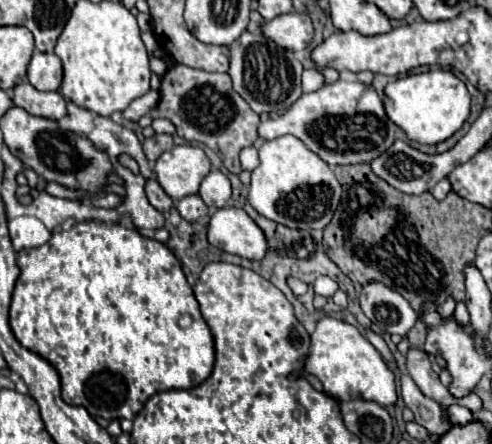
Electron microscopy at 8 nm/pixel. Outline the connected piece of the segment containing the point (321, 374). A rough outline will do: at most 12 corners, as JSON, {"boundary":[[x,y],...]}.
{"boundary":[[318,321],[304,371],[340,401],[396,403],[394,373],[356,327]]}

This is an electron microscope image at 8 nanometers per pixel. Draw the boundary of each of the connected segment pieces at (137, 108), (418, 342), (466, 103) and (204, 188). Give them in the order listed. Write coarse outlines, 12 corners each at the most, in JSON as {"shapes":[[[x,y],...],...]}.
{"shapes":[[[150,89],[134,99],[122,117],[138,121],[160,99],[158,91]],[[418,323],[408,331],[412,347],[422,349],[424,325]],[[430,69],[384,87],[386,115],[436,145],[470,113],[454,73]],[[210,171],[198,195],[210,209],[230,199],[230,181],[222,171]]]}

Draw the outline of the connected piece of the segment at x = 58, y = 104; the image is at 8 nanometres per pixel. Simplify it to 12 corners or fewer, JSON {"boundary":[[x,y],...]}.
{"boundary":[[30,83],[14,87],[16,105],[30,115],[58,121],[68,115],[58,91],[38,91]]}

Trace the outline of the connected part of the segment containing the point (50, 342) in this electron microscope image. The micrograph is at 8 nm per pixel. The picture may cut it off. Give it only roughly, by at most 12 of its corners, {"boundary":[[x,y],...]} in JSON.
{"boundary":[[96,221],[18,253],[16,339],[134,419],[214,337],[174,253]]}

